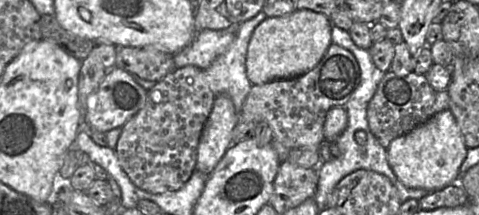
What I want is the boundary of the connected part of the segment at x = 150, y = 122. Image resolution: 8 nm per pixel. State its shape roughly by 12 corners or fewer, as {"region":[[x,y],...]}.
{"region":[[204,70],[147,91],[115,148],[136,187],[162,194],[196,170],[215,97]]}

